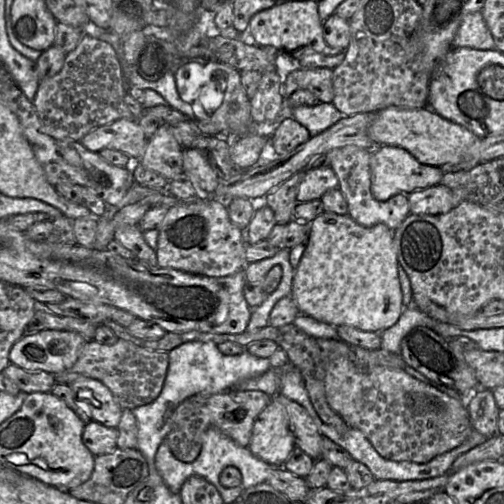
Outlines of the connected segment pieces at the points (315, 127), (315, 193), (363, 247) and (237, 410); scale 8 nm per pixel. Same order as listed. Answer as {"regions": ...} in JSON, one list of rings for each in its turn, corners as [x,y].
{"regions":[[[[319,102],[313,106],[301,105],[287,109],[293,119],[303,125],[311,137],[317,136],[344,116],[332,103]]],[[[331,167],[307,168],[297,193],[297,201],[308,202],[321,199],[330,189],[338,188],[338,178]]],[[[324,211],[308,225],[306,248],[295,269],[291,297],[299,313],[332,326],[352,326],[378,332],[393,326],[404,309],[398,278],[398,259],[393,231],[385,224],[365,227],[349,215]]],[[[228,389],[210,395],[190,396],[177,407],[166,442],[173,455],[185,463],[193,462],[199,456],[202,448],[202,434],[209,427],[218,428],[240,446],[248,447],[254,421],[270,401],[271,396],[259,390]]]]}

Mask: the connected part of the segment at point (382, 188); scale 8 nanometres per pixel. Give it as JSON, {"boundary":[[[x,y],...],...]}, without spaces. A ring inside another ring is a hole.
{"boundary":[[[382,145],[371,149],[371,152],[371,191],[379,201],[386,201],[399,193],[408,195],[414,191],[438,185],[444,175],[440,167],[420,163],[401,147]]]}

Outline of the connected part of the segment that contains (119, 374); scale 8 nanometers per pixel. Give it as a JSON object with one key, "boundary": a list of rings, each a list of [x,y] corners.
{"boundary":[[[123,339],[112,345],[90,340],[85,342],[70,369],[53,375],[58,384],[70,384],[79,377],[99,380],[111,390],[122,409],[132,410],[153,402],[160,395],[168,366],[168,352],[148,350]]]}

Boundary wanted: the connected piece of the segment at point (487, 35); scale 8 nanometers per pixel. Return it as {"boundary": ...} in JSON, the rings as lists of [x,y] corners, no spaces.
{"boundary":[[[482,11],[464,17],[452,41],[452,47],[467,47],[478,50],[495,48],[493,37],[485,23]]]}

